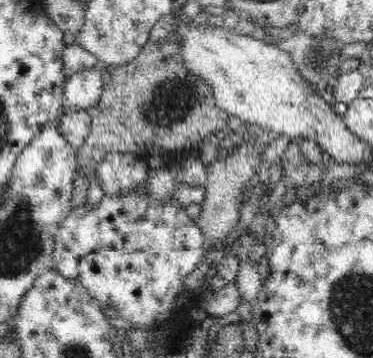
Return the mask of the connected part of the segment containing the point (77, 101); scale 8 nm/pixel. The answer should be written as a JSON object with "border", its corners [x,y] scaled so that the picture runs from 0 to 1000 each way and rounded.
{"border":[[[265,184],[223,190],[182,215],[174,229],[169,268],[174,296],[166,316],[239,310],[263,293],[276,257],[276,218]]]}

